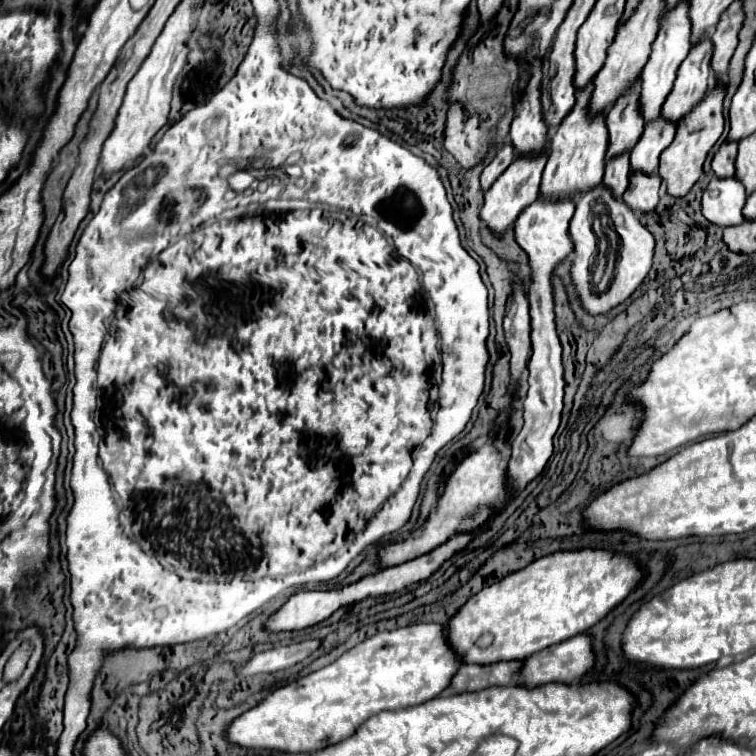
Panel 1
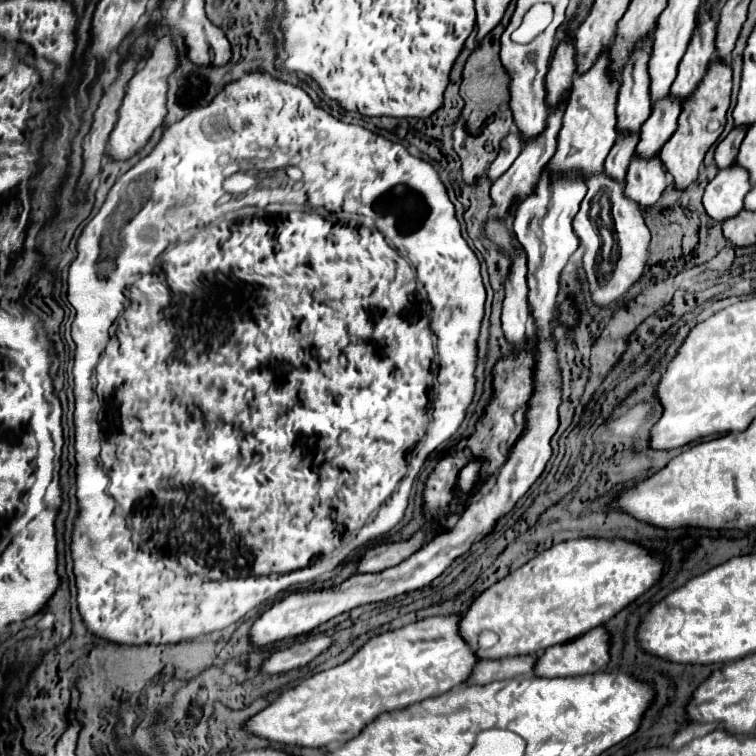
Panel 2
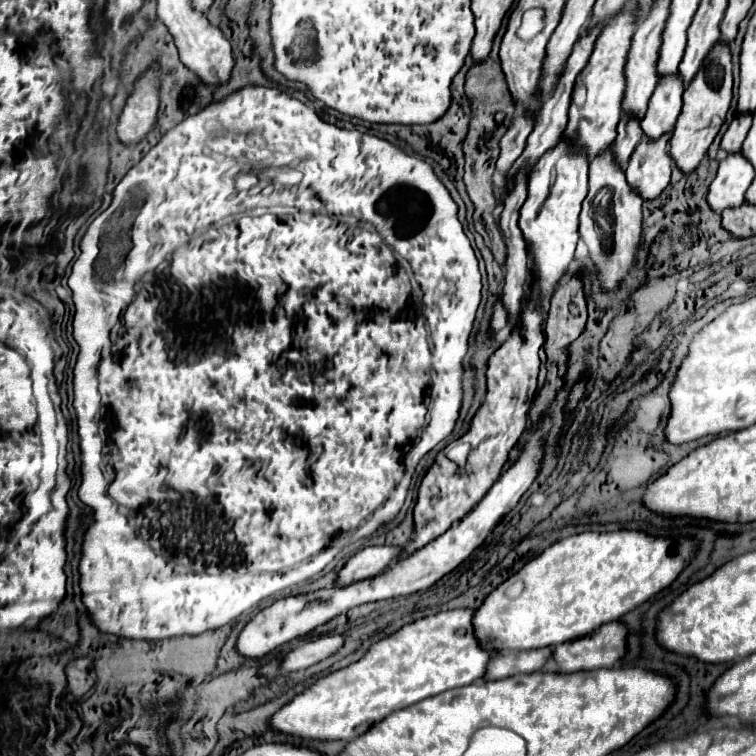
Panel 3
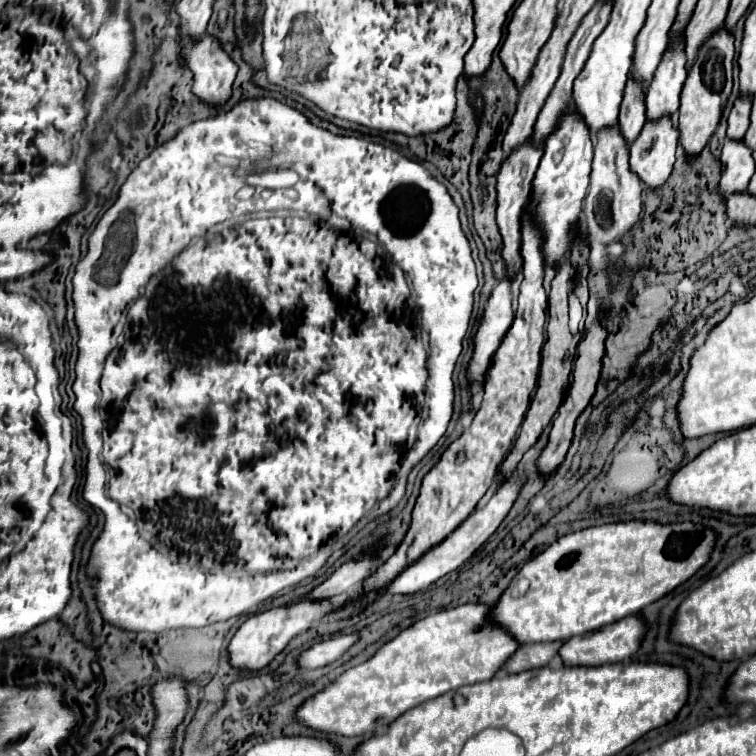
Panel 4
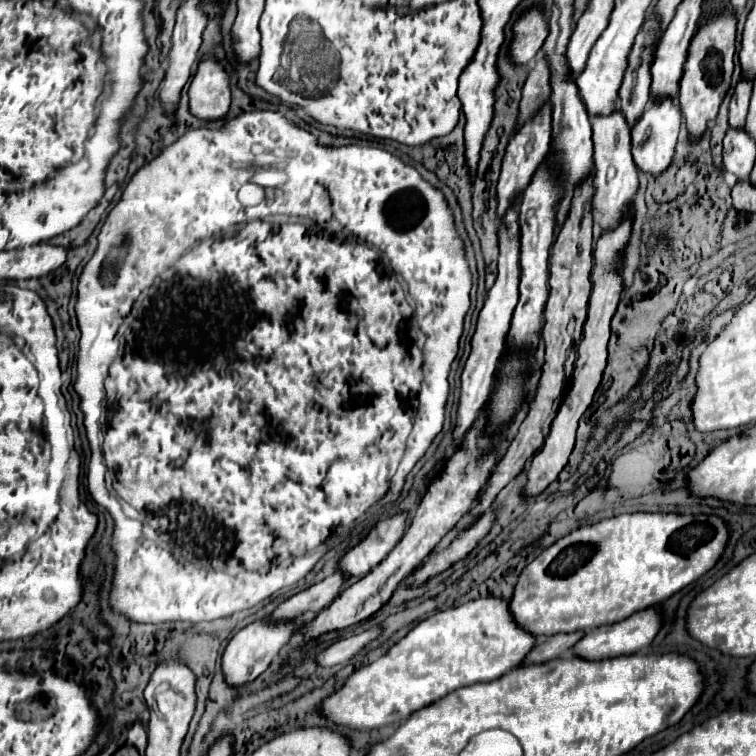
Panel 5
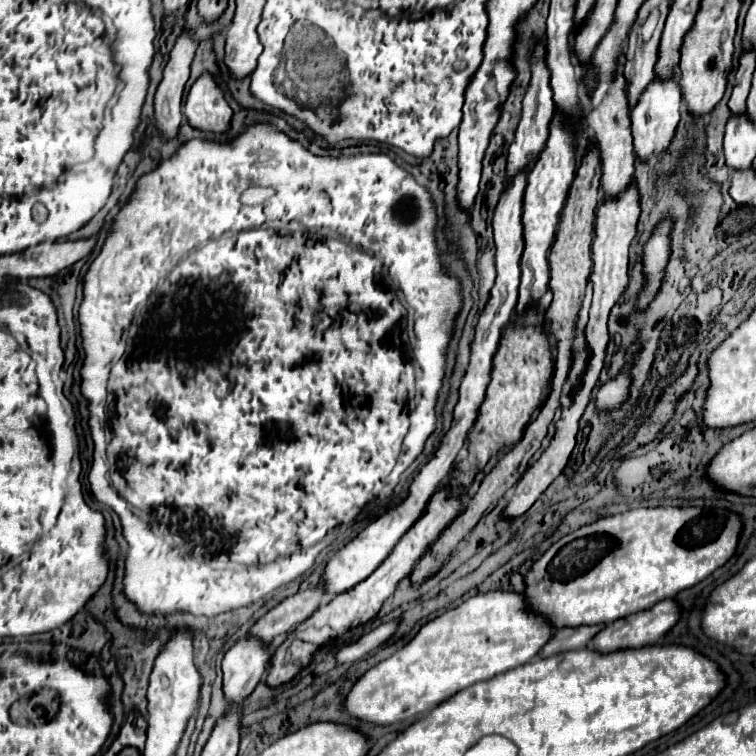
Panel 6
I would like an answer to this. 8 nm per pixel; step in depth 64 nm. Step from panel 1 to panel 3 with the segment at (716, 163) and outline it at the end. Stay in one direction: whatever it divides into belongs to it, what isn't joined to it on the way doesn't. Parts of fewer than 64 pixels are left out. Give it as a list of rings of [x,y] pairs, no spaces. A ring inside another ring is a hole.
[[[738,112],[722,138],[722,148],[726,152],[738,152],[746,134],[748,134],[750,124],[752,124],[752,116],[748,112]]]

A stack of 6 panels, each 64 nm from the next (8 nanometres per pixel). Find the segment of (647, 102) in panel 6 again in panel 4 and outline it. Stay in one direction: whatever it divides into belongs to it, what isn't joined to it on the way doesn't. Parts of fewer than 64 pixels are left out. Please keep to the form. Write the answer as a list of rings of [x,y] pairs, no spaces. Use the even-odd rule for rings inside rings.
[[[672,116],[646,120],[640,138],[636,138],[630,148],[632,172],[636,172],[648,188],[662,186],[672,172],[676,146],[678,128]]]

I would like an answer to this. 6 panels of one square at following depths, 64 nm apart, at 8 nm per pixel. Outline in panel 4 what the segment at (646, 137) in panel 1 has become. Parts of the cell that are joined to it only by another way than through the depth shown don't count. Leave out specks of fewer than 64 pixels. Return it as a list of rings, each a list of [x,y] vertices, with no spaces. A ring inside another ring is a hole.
[[[682,32],[680,34],[680,52],[676,52],[676,56],[668,56],[668,52],[664,50],[660,68],[656,68],[656,76],[652,78],[652,88],[648,88],[648,92],[646,92],[646,118],[648,120],[660,118],[664,114],[674,116],[678,112],[678,106],[680,106],[678,98],[680,98],[684,80],[686,80],[686,56],[684,56],[684,32]]]

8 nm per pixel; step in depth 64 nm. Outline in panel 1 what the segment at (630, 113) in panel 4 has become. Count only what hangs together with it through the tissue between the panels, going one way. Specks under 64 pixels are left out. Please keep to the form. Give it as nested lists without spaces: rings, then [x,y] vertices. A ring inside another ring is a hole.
[[[628,152],[624,156],[616,156],[616,160],[606,160],[604,184],[612,188],[614,196],[622,196],[628,188],[628,174],[630,174],[630,160]]]

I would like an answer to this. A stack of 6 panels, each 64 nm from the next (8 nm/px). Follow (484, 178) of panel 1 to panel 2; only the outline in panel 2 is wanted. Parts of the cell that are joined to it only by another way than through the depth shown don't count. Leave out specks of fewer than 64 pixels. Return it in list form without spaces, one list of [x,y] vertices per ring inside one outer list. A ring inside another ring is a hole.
[[[510,132],[510,134],[500,142],[500,154],[498,154],[498,158],[490,164],[488,176],[490,176],[492,180],[496,180],[498,176],[502,176],[502,174],[512,166],[512,162],[516,160],[516,156],[522,152],[522,146],[524,146],[524,142],[520,140],[520,132]]]

